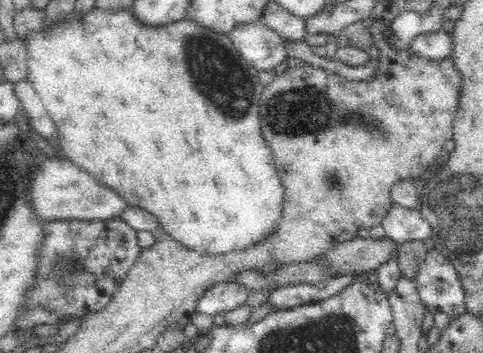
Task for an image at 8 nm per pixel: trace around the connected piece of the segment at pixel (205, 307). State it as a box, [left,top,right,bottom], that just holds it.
[196,281,250,317]

